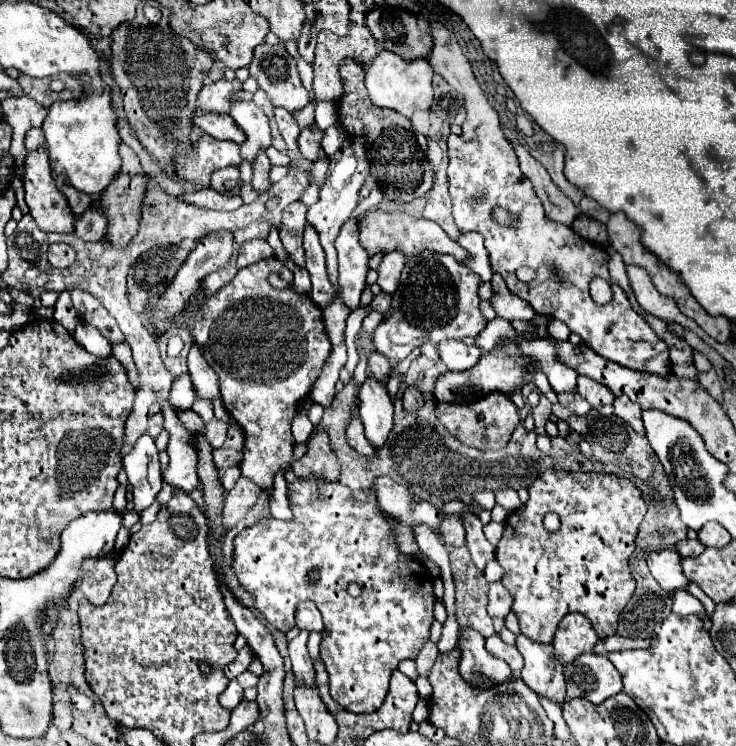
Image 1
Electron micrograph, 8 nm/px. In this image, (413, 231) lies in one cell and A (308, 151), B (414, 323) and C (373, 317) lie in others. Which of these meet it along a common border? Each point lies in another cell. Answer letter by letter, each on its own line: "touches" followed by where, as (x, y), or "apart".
A: apart
B: touches (436, 253)
C: apart

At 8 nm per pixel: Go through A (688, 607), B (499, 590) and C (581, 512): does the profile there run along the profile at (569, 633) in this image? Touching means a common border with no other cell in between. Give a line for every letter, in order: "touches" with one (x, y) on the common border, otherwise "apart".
A: apart
B: apart
C: touches (581, 614)

